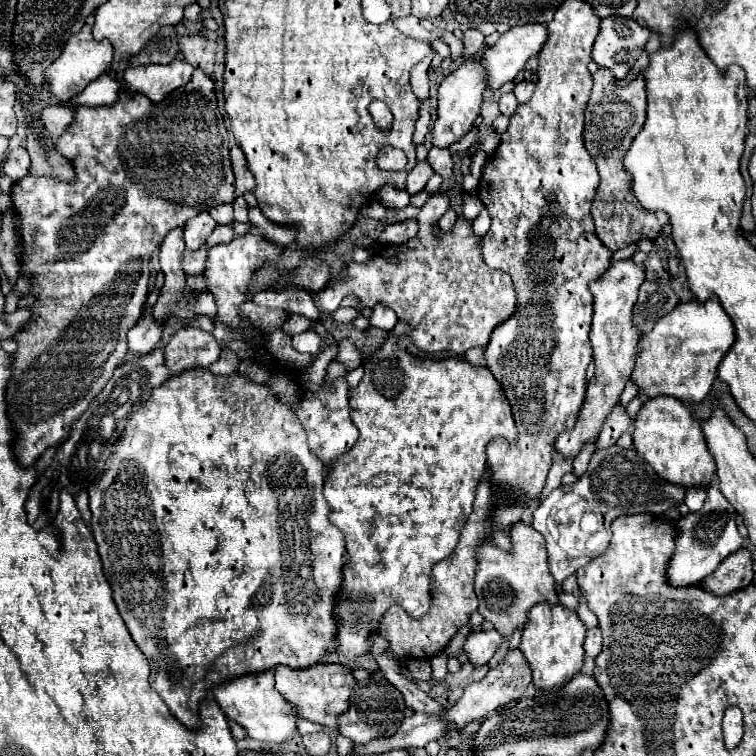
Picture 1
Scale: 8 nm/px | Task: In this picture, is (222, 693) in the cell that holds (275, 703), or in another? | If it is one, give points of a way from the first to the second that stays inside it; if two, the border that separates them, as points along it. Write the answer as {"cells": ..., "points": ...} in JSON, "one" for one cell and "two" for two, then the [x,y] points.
{"cells":"one","points":[[249,693]]}

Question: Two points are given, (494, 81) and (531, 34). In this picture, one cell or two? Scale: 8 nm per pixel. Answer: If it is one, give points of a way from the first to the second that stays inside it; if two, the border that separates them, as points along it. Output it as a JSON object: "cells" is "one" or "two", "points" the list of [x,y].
{"cells":"one","points":[[508,55]]}

